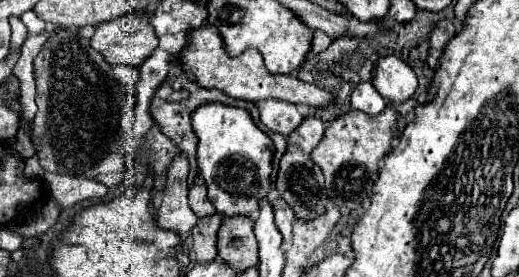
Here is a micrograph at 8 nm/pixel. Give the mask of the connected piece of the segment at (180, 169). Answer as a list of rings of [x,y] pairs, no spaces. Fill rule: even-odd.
[[[176,154],[172,164],[168,166],[166,174],[166,186],[162,204],[158,210],[158,224],[166,230],[174,230],[184,240],[184,248],[188,248],[190,230],[196,226],[198,218],[190,210],[188,204],[188,160],[184,154]]]

